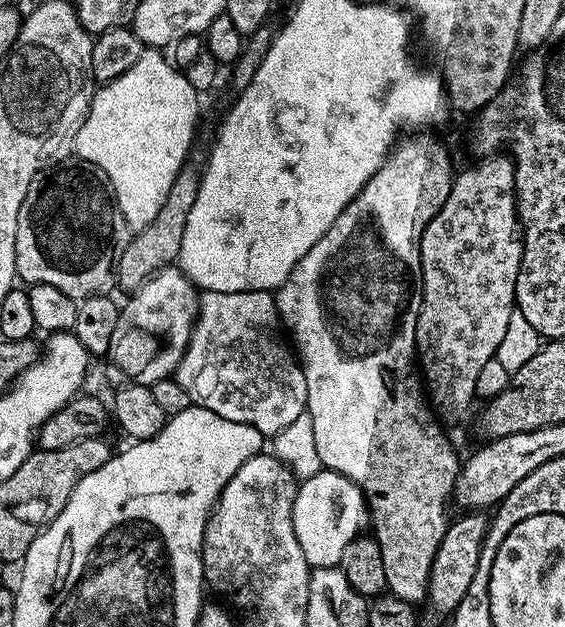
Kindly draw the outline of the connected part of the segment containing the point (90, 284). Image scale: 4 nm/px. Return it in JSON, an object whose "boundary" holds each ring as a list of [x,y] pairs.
{"boundary":[[[75,158],[39,172],[27,187],[25,202],[17,218],[16,277],[27,286],[57,286],[61,294],[69,294],[69,298],[77,302],[110,293],[110,288],[116,287],[115,271],[121,262],[121,254],[125,254],[125,246],[133,235],[128,217],[123,217],[119,208],[122,208],[120,201],[115,199],[107,175],[95,164]]]}

